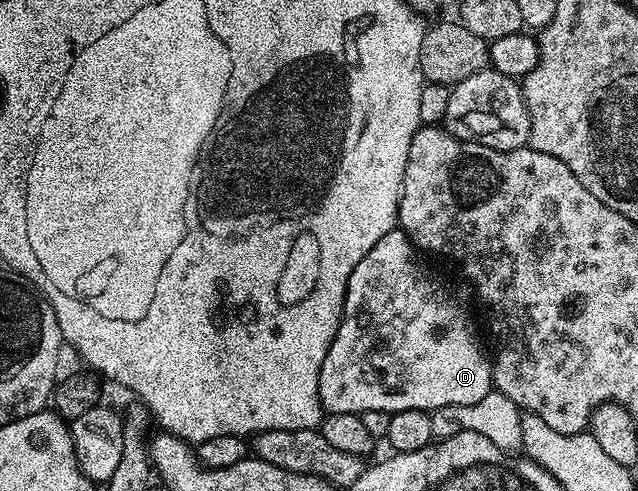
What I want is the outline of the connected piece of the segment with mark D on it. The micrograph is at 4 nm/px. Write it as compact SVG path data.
M395 230L384 234L360 262L356 262L356 270L348 278L348 290L344 298L342 307L342 321L338 327L336 338L332 346L328 346L328 354L324 358L324 366L320 366L320 390L318 397L322 403L323 409L327 413L335 412L344 414L345 412L357 412L359 414L366 411L384 411L391 414L400 410L420 409L422 411L433 411L438 407L450 405L474 405L480 403L482 398L493 389L493 365L483 348L480 346L480 340L476 328L465 308L465 306L422 265L423 257L420 255L414 243L406 237L405 232Z

